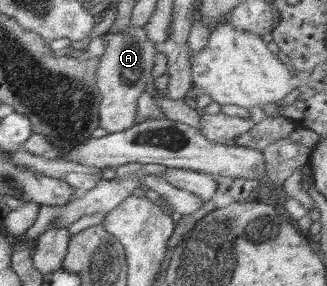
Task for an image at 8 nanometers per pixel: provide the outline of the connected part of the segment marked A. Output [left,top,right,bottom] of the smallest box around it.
[97,23,157,133]

